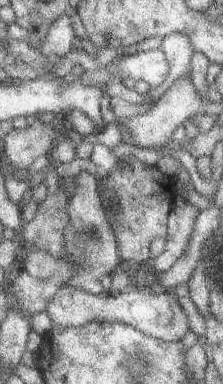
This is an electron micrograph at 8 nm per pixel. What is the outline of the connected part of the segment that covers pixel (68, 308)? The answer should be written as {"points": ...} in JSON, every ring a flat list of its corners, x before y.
{"points":[[65,285,53,295,46,312,54,326,79,327,91,323,91,321,123,323,131,325,146,336,165,342,182,341,185,334,190,331,187,315,171,290,166,293,163,291,163,294,157,295,157,293,149,291,148,288,134,286,126,292,112,296,108,293,89,294,83,289]]}

